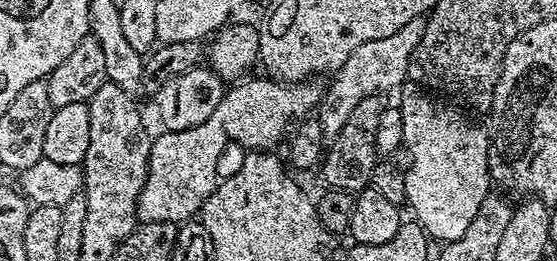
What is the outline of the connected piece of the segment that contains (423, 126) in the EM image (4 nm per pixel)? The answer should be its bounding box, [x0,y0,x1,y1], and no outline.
[398,83,490,242]

